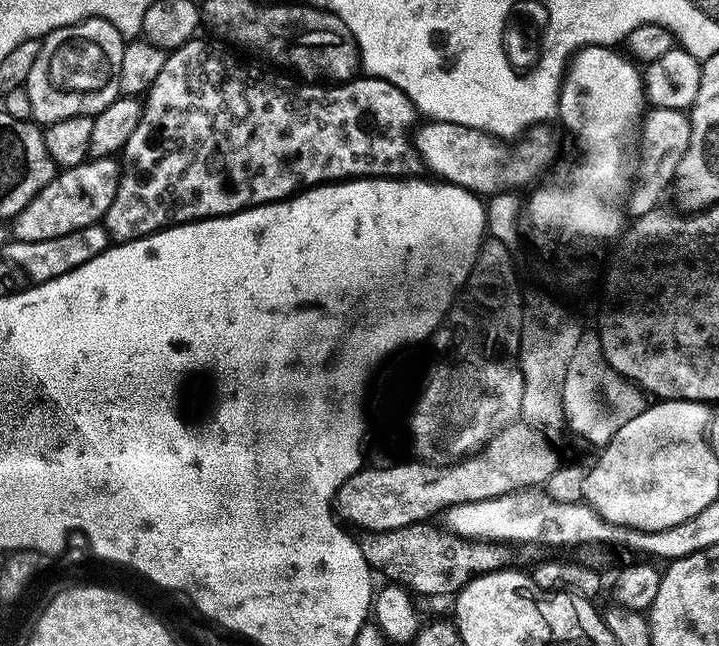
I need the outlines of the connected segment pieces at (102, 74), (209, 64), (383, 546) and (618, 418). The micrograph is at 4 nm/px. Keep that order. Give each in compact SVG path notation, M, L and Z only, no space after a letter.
M93 18L43 37L27 82L32 120L41 126L62 118L96 116L121 96L120 75L126 37L108 20Z
M193 38L184 43L181 48L171 49L164 57L164 65L162 71L158 73L158 78L154 78L154 82L148 88L144 113L138 126L134 126L134 134L130 134L122 153L118 194L114 194L114 202L110 202L110 210L106 210L102 221L113 241L140 240L144 236L170 228L173 224L188 224L191 220L206 220L209 216L229 216L230 213L241 212L244 208L257 208L260 204L287 200L288 197L296 195L303 189L314 188L325 182L339 182L370 176L400 178L407 173L404 171L408 168L408 152L410 156L410 129L413 127L414 107L406 98L406 94L398 90L398 86L380 80L377 76L369 75L365 75L364 80L353 78L343 82L332 82L327 86L320 82L301 82L291 75L288 75L289 77L279 76L276 72L267 72L264 68L243 64L242 61L235 60L231 56L233 55L231 51L215 43L207 44L206 41L200 39Z
M425 523L411 524L408 528L399 528L389 532L369 532L359 537L360 549L366 558L366 562L377 573L385 572L389 581L401 586L407 585L407 580L412 580L410 588L417 597L420 596L448 596L460 591L473 576L481 576L487 572L499 572L505 567L509 549L495 542L473 542L463 540L460 536L443 534L428 528Z
M585 331L581 341L578 342L574 358L570 358L566 371L562 402L567 431L589 440L590 443L596 444L595 446L609 444L616 431L642 411L639 395L641 396L641 393L637 391L631 380L619 376L605 362L599 335L595 331Z

